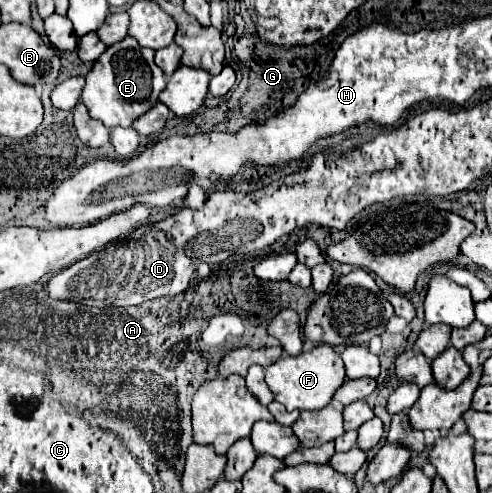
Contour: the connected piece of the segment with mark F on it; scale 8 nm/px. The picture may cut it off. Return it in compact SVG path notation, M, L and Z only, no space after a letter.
M318 344L310 352L302 352L298 356L282 356L266 368L266 384L270 386L274 398L288 410L320 410L324 404L328 406L344 380L344 362L328 344Z

